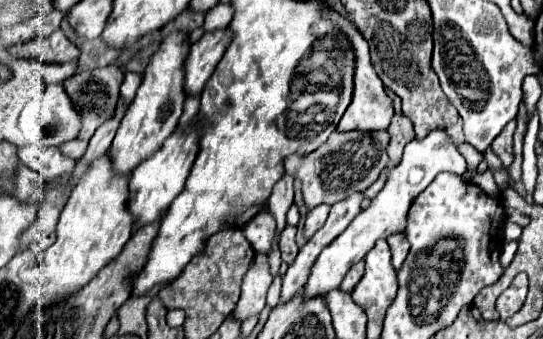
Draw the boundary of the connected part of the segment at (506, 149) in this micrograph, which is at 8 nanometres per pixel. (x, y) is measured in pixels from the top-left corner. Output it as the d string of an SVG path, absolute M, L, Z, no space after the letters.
M512 120L510 124L506 124L506 128L498 134L498 138L494 138L494 142L492 142L492 152L502 160L502 164L504 164L504 168L508 168L510 164L512 164L512 160L514 160L514 156L512 156L512 134L514 134L514 128L516 128L516 122Z

